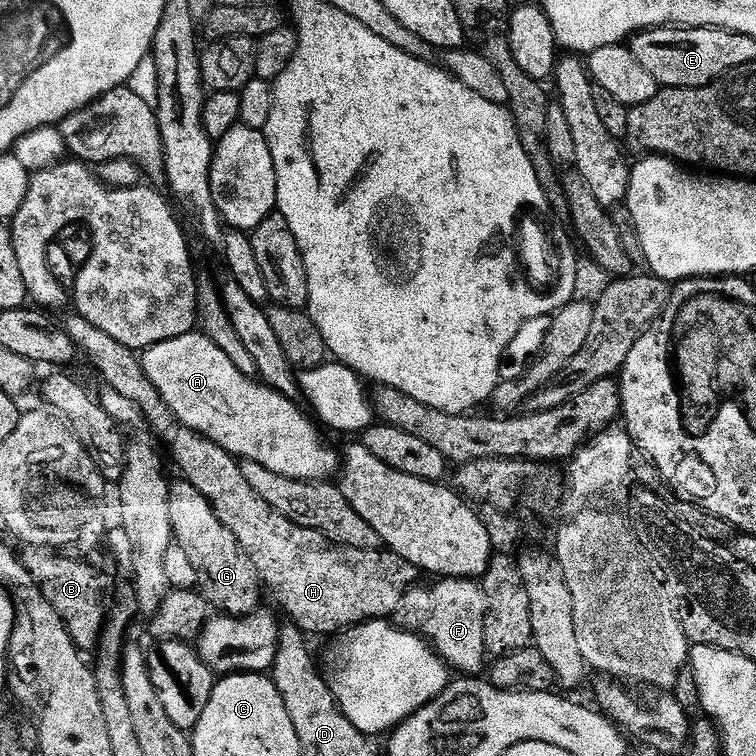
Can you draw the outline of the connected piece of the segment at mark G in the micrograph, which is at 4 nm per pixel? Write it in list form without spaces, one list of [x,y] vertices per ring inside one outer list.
[[[186,482],[179,483],[173,483],[168,489],[172,538],[174,544],[181,547],[183,553],[190,558],[191,565],[194,566],[197,574],[199,591],[217,613],[239,617],[251,615],[261,607],[260,599],[266,596],[265,585],[260,579],[254,562],[250,562],[250,558],[246,554],[246,550],[242,550],[238,538],[234,534],[230,534],[230,530],[220,521],[218,514],[214,514],[210,502],[206,498],[202,498],[202,494],[198,494],[198,490],[194,490],[194,486],[190,486]]]

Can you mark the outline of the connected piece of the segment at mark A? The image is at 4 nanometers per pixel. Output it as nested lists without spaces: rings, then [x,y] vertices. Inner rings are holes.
[[[193,330],[181,337],[170,338],[169,341],[145,348],[140,356],[140,364],[144,367],[146,378],[150,378],[154,390],[158,390],[158,394],[180,419],[180,423],[210,438],[231,456],[250,464],[266,466],[266,470],[274,474],[282,474],[295,480],[324,482],[337,475],[342,464],[341,457],[320,437],[321,429],[313,423],[309,413],[303,407],[300,409],[295,399],[278,394],[267,384],[242,374],[238,366],[234,366],[234,362],[230,362],[230,358],[226,358],[226,354],[222,354],[222,350],[218,350],[218,346],[214,346],[214,342],[210,342],[210,338],[206,338],[203,332]]]

